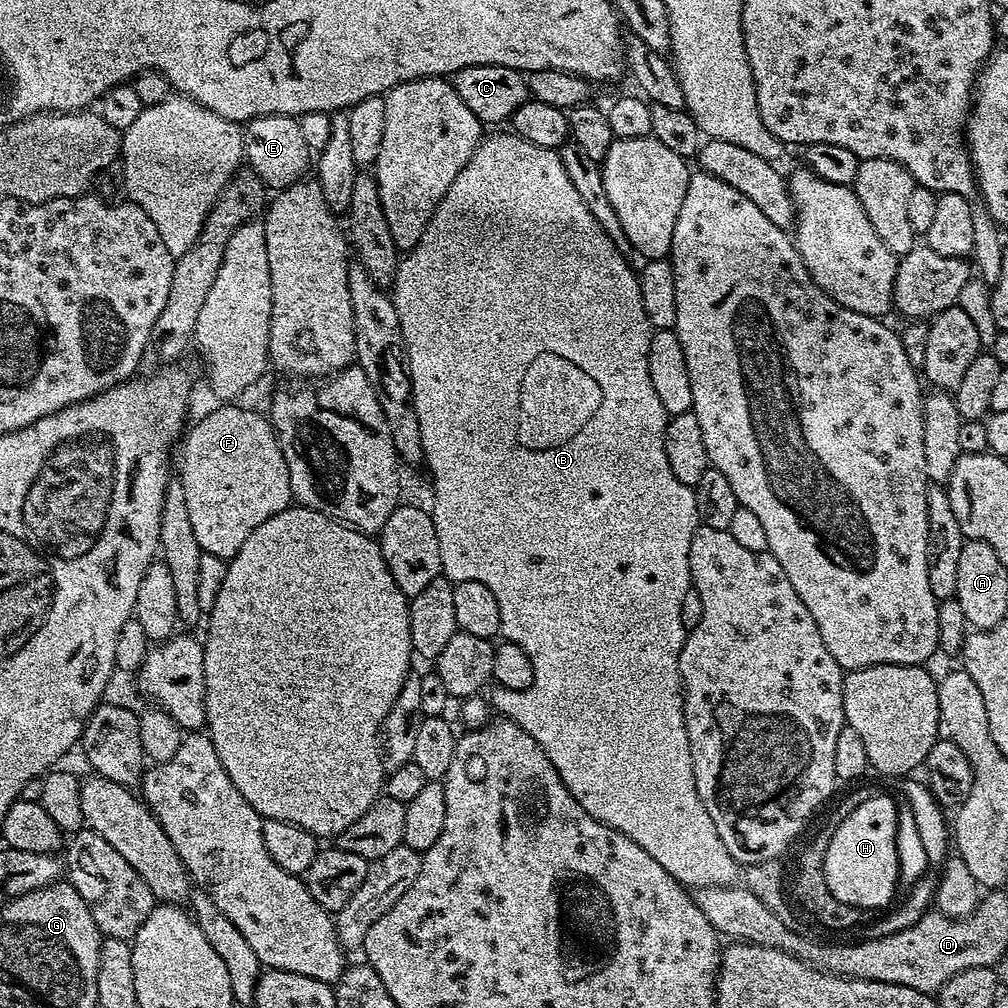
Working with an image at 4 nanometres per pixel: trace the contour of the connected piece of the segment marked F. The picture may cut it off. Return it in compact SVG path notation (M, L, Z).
M228 402L217 406L206 418L193 423L183 437L183 444L178 478L182 482L182 490L186 490L190 527L198 538L201 552L229 561L234 554L238 554L238 550L242 550L242 542L246 542L246 538L250 538L250 534L254 534L254 530L258 530L266 518L274 518L274 514L286 510L293 503L286 458L276 440L272 421L263 412L244 409Z

